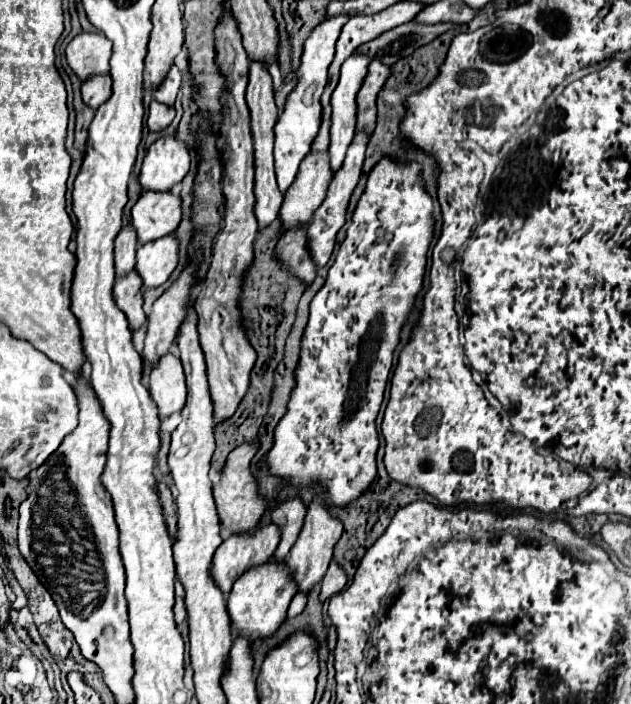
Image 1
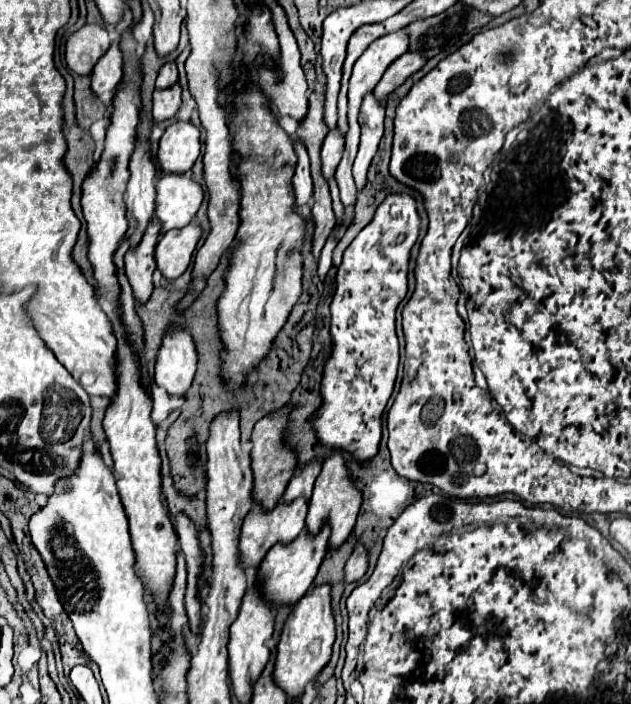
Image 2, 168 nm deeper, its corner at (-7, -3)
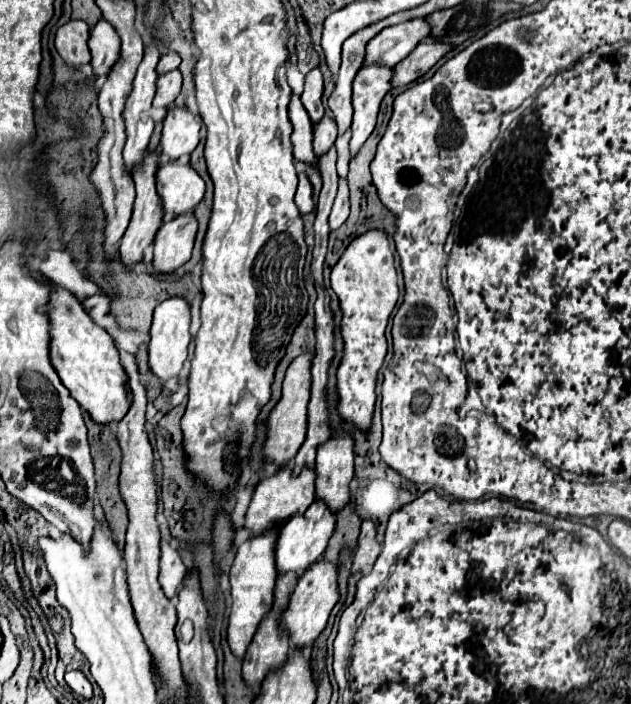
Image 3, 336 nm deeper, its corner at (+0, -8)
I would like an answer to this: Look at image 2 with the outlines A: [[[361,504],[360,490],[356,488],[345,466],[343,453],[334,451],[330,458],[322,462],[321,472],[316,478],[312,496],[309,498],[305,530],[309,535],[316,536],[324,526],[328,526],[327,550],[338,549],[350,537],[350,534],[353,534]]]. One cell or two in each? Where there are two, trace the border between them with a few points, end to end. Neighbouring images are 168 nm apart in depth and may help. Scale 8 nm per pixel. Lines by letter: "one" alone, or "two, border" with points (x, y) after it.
A: one

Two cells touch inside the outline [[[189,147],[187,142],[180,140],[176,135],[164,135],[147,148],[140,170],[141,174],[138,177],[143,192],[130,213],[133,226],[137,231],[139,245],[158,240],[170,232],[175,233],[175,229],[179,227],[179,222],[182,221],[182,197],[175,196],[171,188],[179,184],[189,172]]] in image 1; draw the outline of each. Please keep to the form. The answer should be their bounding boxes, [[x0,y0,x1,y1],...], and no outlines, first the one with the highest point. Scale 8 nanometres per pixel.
[[138,135,190,190],[131,190,182,245]]

